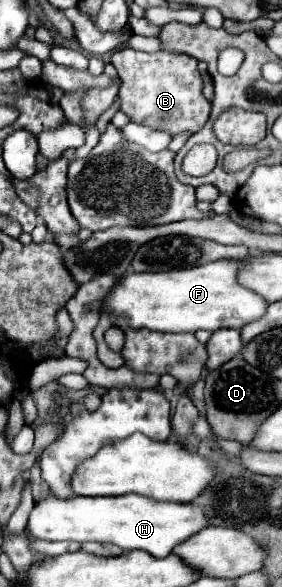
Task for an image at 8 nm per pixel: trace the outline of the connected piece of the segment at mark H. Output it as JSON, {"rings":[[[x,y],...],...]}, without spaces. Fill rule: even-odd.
{"rings":[[[46,494],[36,500],[26,530],[40,540],[74,540],[74,542],[112,542],[122,550],[144,550],[156,558],[166,558],[174,546],[182,544],[202,528],[210,526],[210,518],[196,504],[160,502],[148,496],[126,494],[114,498],[74,496],[60,500]]]}

